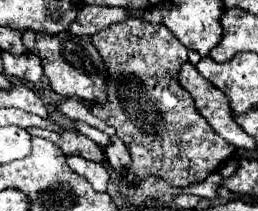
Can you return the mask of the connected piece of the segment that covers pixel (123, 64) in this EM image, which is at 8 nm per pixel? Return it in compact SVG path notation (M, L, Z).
M127 16L123 22L111 24L95 32L91 36L91 42L103 56L103 62L107 66L107 102L99 106L89 104L89 108L95 116L103 118L117 130L117 136L123 140L131 154L131 164L121 174L125 182L137 184L149 176L157 176L173 188L187 188L197 182L203 182L205 176L217 172L221 164L233 156L235 148L211 130L211 126L195 110L191 96L181 88L177 76L183 62L187 62L187 48L165 26L145 22L137 16Z

